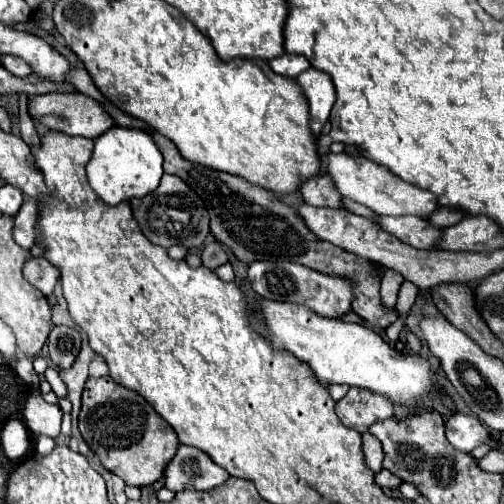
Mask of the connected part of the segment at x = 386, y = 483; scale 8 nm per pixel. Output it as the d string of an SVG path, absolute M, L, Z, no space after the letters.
M382 469L380 473L376 473L376 483L378 483L380 487L388 487L388 489L402 485L402 481L400 481L394 473L390 473L390 471L386 471L386 469Z

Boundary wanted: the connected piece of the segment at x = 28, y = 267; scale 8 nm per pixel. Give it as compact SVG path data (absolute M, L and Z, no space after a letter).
M30 257L24 263L24 277L28 283L32 283L36 289L40 289L44 295L50 295L60 279L58 267L54 267L44 257Z

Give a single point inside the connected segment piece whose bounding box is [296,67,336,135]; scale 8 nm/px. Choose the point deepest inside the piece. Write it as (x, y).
(317, 86)

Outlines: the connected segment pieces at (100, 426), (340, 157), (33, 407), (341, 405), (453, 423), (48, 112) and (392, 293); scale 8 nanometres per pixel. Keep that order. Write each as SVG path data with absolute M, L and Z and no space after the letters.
M90 377L86 381L84 393L82 393L82 409L78 417L78 427L88 447L100 457L100 463L114 475L122 477L126 485L134 485L134 487L144 487L158 481L164 473L166 463L174 457L180 445L174 429L138 393L118 385L112 377L100 377L100 379Z
M345 152L338 153L338 155L330 153L328 159L330 159L328 171L330 171L338 191L342 193L342 197L362 203L362 205L370 207L372 211L376 211L378 215L394 215L394 217L416 215L416 217L428 219L434 213L434 209L438 209L438 201L434 199L434 195L430 191L424 191L412 183L398 179L386 167L372 163L370 159L364 159L362 155L354 157Z
M34 391L24 407L24 423L36 435L48 435L56 439L60 435L60 419L62 409L58 405L50 405L42 399L40 391Z
M352 387L348 395L336 403L336 413L346 427L364 433L372 423L394 417L394 407L386 403L382 395L374 395L374 391Z
M454 413L446 421L446 439L458 451L470 453L474 447L486 443L488 437L490 437L488 429L472 415Z
M80 92L74 93L46 93L46 95L28 95L28 113L34 121L40 121L52 131L60 131L66 135L80 135L88 139L96 139L104 131L108 131L114 121L112 117L102 109L100 103L90 99L88 95Z
M386 269L384 272L381 280L380 296L382 305L386 309L395 307L400 286L404 281L403 276L392 269Z

